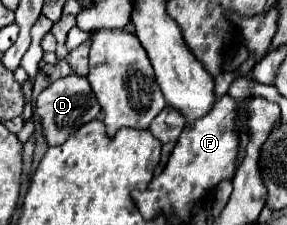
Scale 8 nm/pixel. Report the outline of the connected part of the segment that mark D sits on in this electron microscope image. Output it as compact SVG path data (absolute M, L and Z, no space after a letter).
M71 74L71 76L65 76L65 78L59 78L55 80L49 88L45 88L39 98L37 98L37 110L35 110L35 116L43 120L45 124L45 138L49 142L49 146L57 146L61 144L69 134L73 134L73 130L77 130L81 124L85 122L91 122L95 118L101 116L101 106L91 90L91 84L87 78L83 76L77 76L77 74Z

